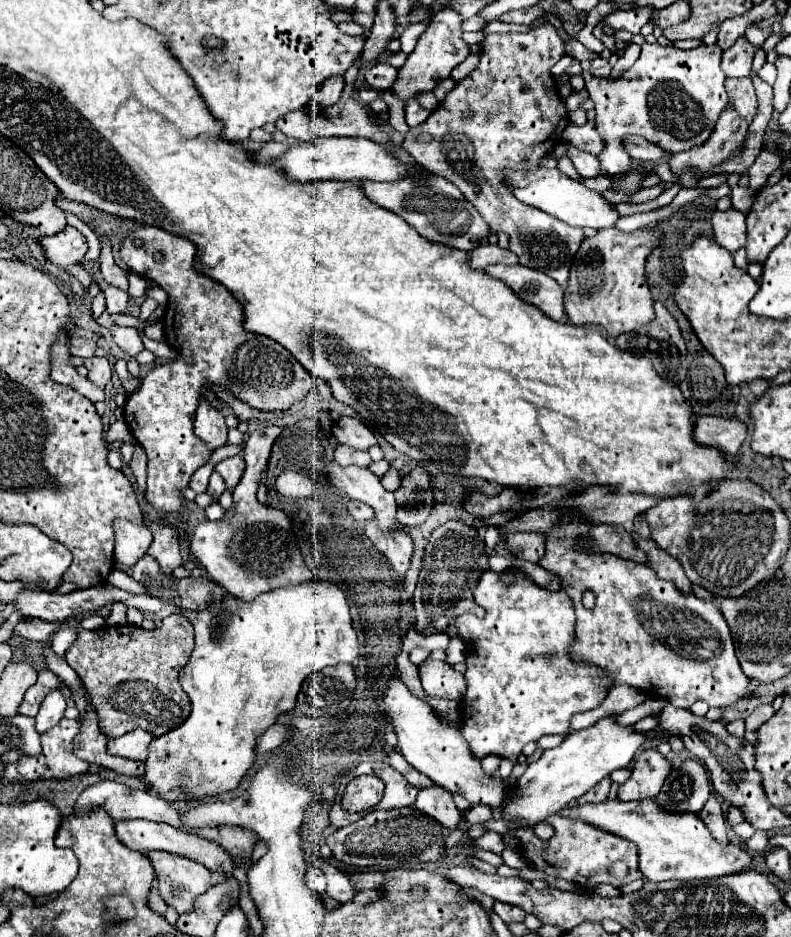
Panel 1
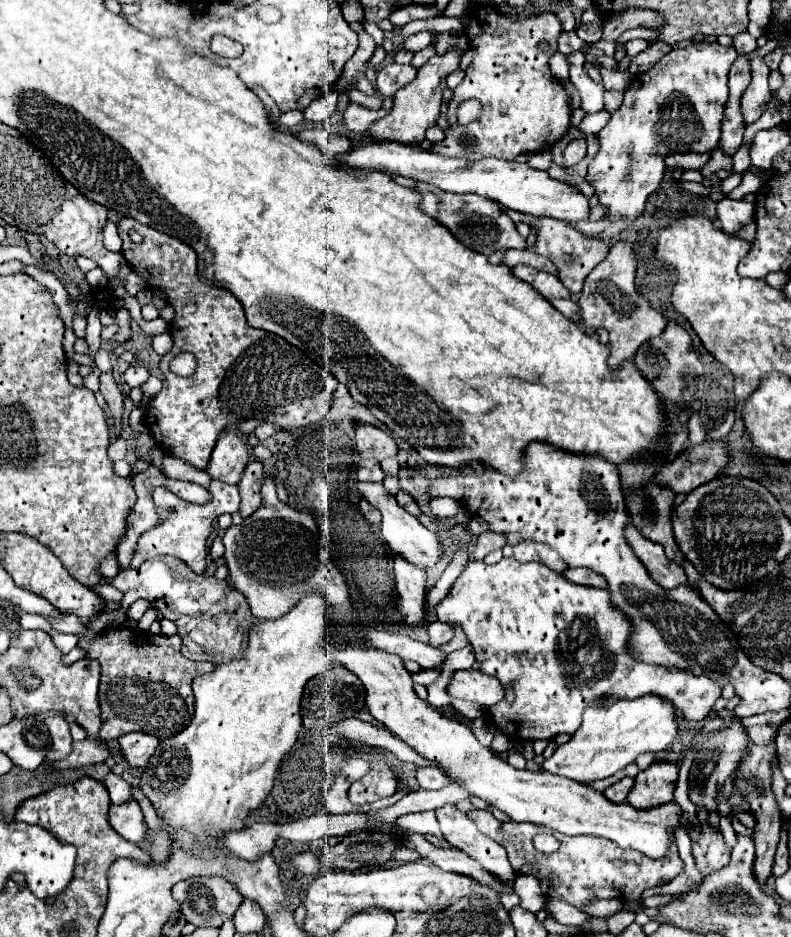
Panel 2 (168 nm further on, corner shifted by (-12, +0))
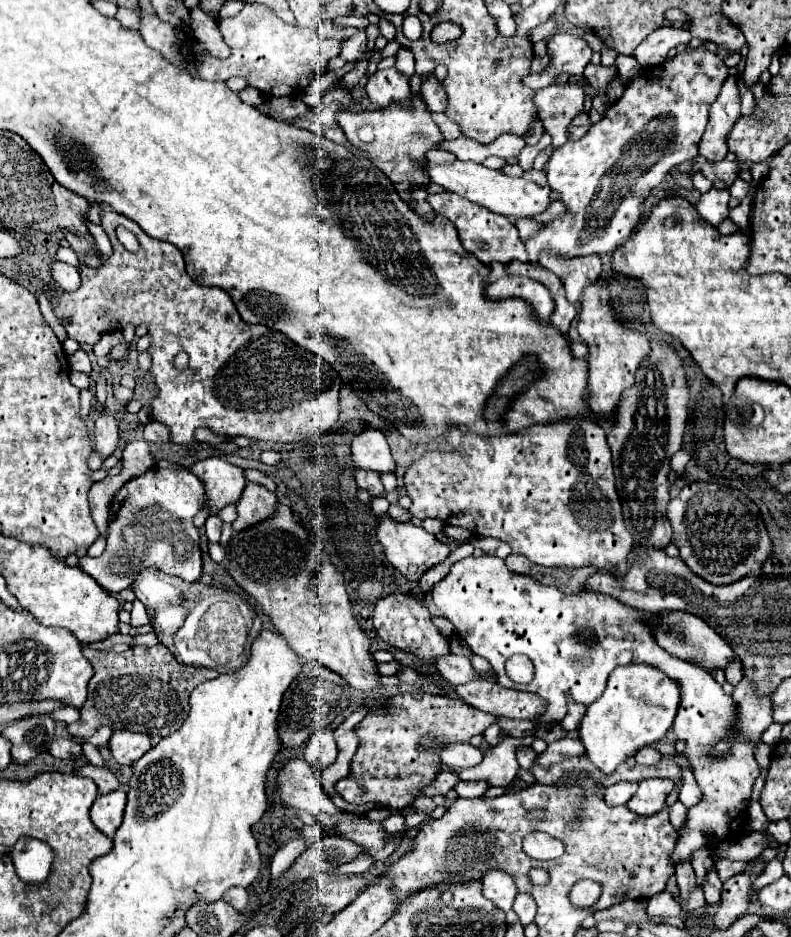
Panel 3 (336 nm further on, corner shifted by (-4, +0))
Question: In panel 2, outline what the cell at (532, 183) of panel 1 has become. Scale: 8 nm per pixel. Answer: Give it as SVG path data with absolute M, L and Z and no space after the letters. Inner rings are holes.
M374 142L374 144L354 144L354 148L346 154L340 156L342 164L348 166L352 172L354 170L382 170L382 172L392 172L392 174L400 174L406 178L414 178L426 184L434 184L440 190L446 192L454 192L454 194L478 194L484 198L490 198L502 206L506 206L508 210L516 210L522 214L532 214L532 216L548 216L548 218L556 218L556 220L586 220L588 218L588 198L574 190L570 184L564 184L560 180L550 178L546 172L534 170L530 168L524 160L498 160L498 158L482 158L476 162L468 162L462 158L446 158L440 156L436 152L426 152L420 146L410 146L410 144L402 144L402 142Z

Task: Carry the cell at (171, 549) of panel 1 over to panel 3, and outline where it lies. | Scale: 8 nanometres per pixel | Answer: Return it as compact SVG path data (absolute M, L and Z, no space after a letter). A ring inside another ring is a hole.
M184 466L152 468L146 474L132 478L118 490L118 494L112 500L110 522L108 522L108 544L104 554L100 558L88 558L88 556L80 558L80 568L84 568L84 572L92 576L110 594L118 594L120 590L128 588L134 576L148 566L156 566L166 574L180 576L186 582L196 582L202 574L202 560L198 548L198 528L194 526L192 520L204 508L204 504L206 504L204 482Z

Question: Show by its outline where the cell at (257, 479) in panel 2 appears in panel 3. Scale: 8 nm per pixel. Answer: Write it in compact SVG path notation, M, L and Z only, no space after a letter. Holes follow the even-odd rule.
M248 482L240 500L236 502L238 518L232 522L232 528L244 530L268 518L268 514L272 514L274 508L276 508L276 496L270 490L266 490L262 484Z

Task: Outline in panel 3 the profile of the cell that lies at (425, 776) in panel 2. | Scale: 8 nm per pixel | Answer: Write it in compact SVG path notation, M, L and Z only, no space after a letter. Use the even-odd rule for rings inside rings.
M442 770L438 776L436 776L436 780L432 780L422 792L426 794L426 796L436 796L436 794L446 794L448 790L452 790L452 786L458 782L458 776L454 774L454 772L448 772L448 770Z

